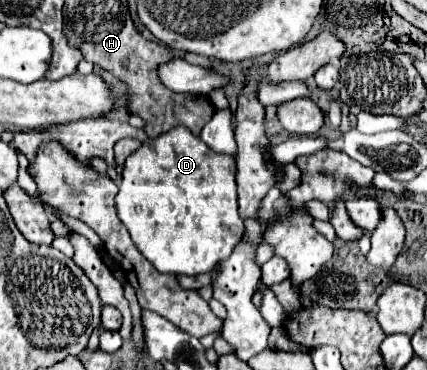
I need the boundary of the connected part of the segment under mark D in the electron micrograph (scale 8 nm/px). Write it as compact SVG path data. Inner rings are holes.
M176 126L170 132L150 138L126 158L122 184L116 194L118 218L126 224L136 248L166 274L198 276L212 272L220 260L226 260L244 234L244 222L238 216L234 158L212 152L188 128Z

